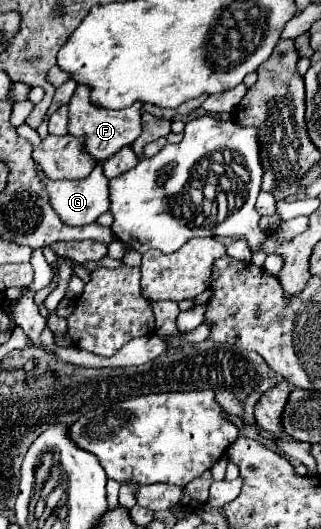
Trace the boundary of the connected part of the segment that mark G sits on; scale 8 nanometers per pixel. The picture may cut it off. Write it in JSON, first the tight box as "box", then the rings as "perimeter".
{"box":[35,163,109,225],"perimeter":[[[35,163],[35,166],[39,179],[45,183],[45,189],[49,193],[51,207],[55,209],[55,213],[61,217],[63,223],[67,223],[67,225],[89,225],[89,223],[95,223],[95,219],[101,213],[109,211],[109,191],[107,191],[109,179],[103,175],[101,165],[97,165],[89,177],[79,179],[79,181],[53,181],[53,179],[45,177],[38,163]]]}

